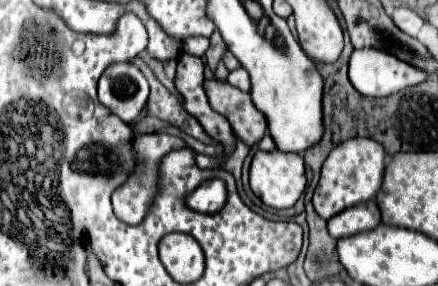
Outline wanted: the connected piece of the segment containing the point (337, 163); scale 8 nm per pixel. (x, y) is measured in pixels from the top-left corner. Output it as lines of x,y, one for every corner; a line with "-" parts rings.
350,138
350,140
340,142
324,160
320,182
312,196
312,204
318,216
322,216
322,220
330,220
338,212
358,202
372,200
382,184
382,174
386,166
384,156
386,156
384,148
372,138

